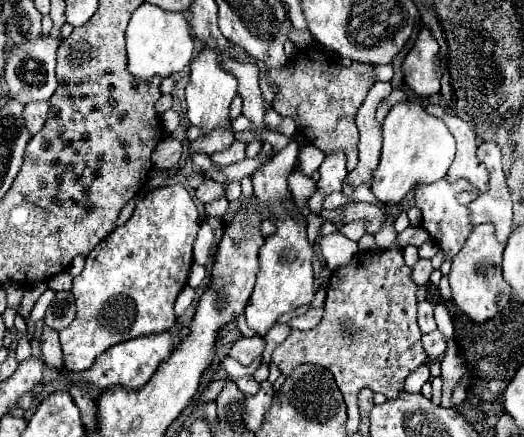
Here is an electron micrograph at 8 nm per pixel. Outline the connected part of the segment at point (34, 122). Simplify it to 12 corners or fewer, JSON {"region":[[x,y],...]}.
{"region":[[49,102],[25,106],[25,126],[37,134],[47,120]]}

